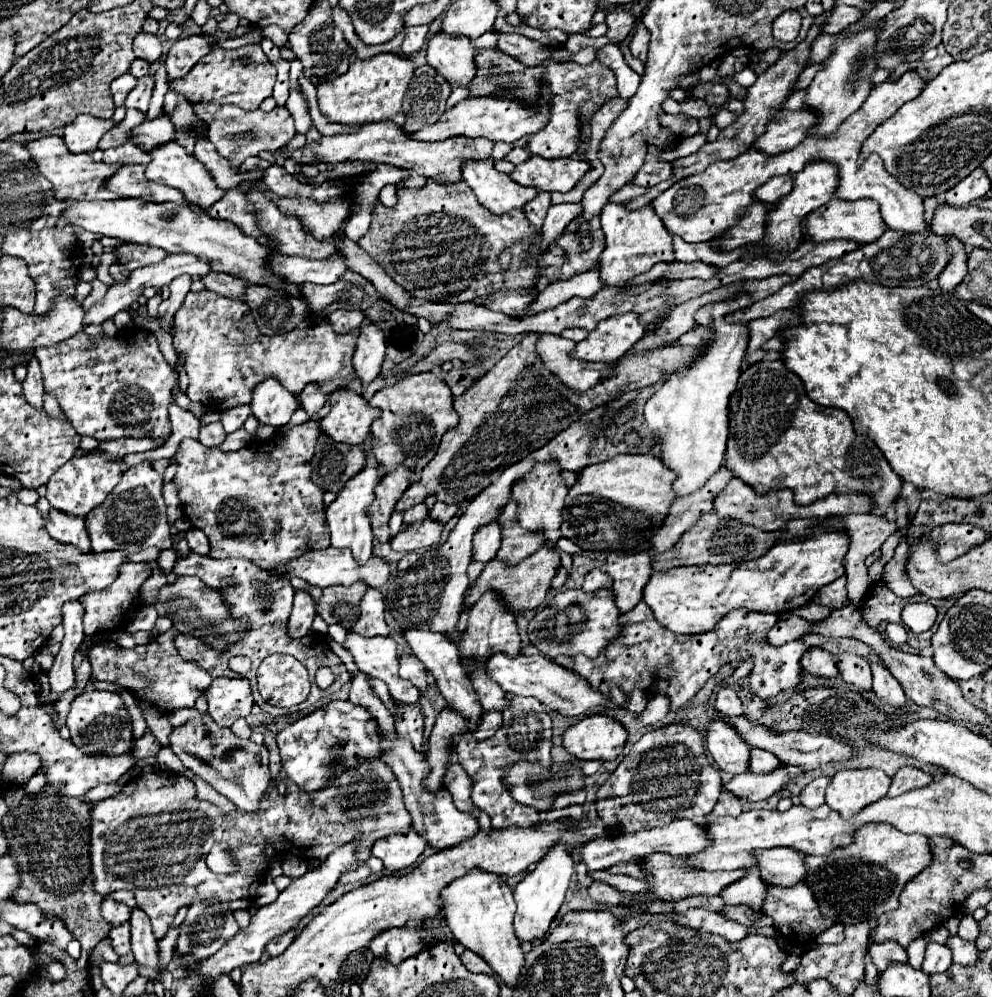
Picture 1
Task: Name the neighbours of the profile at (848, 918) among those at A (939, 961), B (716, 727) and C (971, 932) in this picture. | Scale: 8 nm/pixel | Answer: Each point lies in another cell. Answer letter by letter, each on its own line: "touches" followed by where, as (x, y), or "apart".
A: apart
B: apart
C: apart

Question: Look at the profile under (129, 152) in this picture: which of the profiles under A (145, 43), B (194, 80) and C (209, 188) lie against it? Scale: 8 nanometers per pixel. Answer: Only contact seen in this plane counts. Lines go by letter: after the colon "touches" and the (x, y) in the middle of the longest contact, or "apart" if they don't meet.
A: apart
B: apart
C: touches (149, 157)

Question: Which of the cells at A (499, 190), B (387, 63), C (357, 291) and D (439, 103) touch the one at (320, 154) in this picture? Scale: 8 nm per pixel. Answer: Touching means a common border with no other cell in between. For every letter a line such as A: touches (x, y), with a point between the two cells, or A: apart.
A: touches (466, 161)
B: touches (380, 121)
C: apart
D: touches (405, 132)

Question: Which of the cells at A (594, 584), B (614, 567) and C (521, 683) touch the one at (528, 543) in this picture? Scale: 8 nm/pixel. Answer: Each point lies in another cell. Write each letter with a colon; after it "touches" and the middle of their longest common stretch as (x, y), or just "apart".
A: apart
B: apart
C: apart

